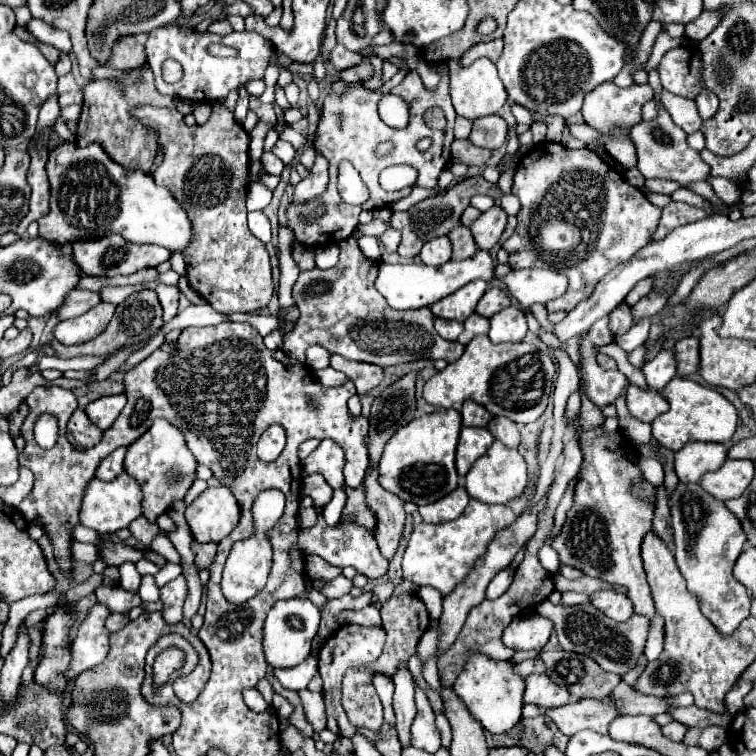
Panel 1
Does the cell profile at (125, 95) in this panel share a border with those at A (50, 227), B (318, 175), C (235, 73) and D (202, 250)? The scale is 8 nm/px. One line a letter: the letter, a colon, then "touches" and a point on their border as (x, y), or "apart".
A: touches (111, 157)
B: apart
C: touches (163, 93)
D: touches (149, 124)

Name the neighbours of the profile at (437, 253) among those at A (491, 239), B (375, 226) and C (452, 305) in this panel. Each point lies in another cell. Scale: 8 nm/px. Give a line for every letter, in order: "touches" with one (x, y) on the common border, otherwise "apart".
A: apart
B: apart
C: apart

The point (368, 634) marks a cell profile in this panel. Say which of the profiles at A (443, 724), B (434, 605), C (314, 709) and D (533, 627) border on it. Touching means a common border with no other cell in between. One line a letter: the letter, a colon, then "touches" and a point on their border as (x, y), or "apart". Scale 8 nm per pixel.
A: apart
B: apart
C: touches (325, 708)
D: apart

